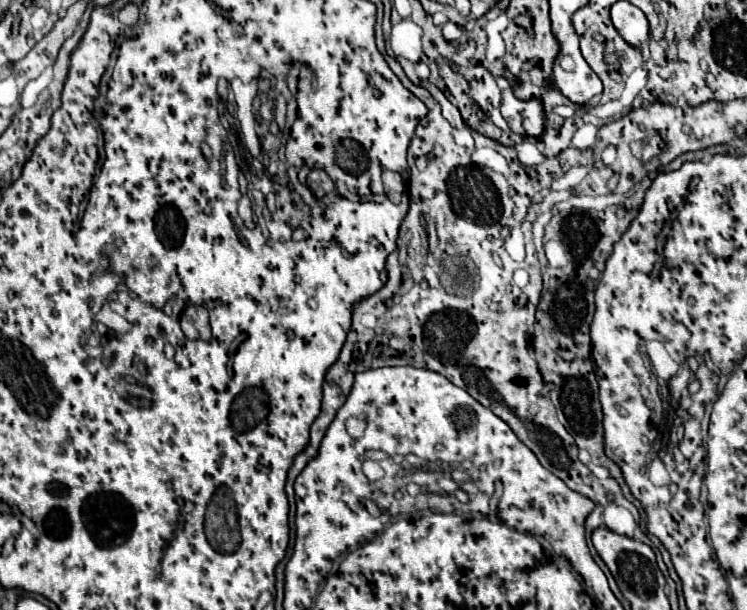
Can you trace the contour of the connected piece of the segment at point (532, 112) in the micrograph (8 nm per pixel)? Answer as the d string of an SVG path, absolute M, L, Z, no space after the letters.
M512 89L502 91L500 113L508 121L510 129L516 133L538 137L544 129L544 109L540 101L538 99L520 101L514 97Z

